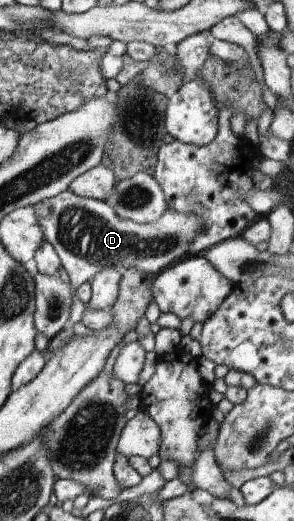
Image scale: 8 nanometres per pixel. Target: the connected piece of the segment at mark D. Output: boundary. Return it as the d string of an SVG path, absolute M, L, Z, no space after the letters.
M69 189L38 202L34 208L45 240L48 240L48 243L56 250L61 267L66 270L70 277L70 284L76 289L90 279L94 279L94 276L100 272L100 268L104 268L104 266L115 265L118 272L121 273L124 272L124 269L136 268L140 272L156 276L169 265L188 257L191 254L190 244L194 244L196 236L200 236L200 232L204 232L204 228L207 227L207 222L203 217L174 212L172 208L166 208L166 212L155 222L139 224L130 219L119 218L118 214L115 214L114 210L106 204L106 201L80 197L74 192L70 192Z

